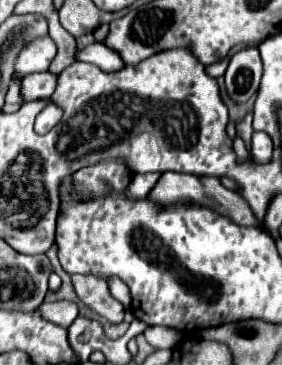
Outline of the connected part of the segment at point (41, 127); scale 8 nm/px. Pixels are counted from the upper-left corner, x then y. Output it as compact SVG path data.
M49 104L49 106L37 116L34 130L37 134L47 134L59 120L61 120L61 108L55 106L55 104Z

